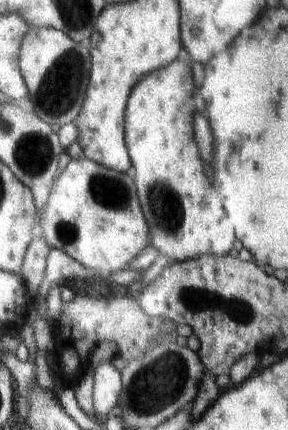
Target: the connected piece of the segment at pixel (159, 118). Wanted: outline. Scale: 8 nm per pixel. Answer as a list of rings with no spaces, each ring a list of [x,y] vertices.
[[[173,61],[171,65],[163,66],[156,69],[154,72],[147,73],[143,76],[131,90],[129,101],[126,105],[125,112],[125,143],[128,149],[129,157],[131,158],[131,175],[136,183],[136,190],[138,193],[139,203],[147,220],[149,226],[152,246],[156,247],[160,253],[163,262],[182,262],[191,261],[194,262],[198,257],[204,255],[222,256],[233,252],[233,243],[235,243],[235,232],[232,221],[228,218],[227,213],[224,212],[224,207],[221,205],[220,197],[215,191],[213,185],[209,183],[209,179],[205,177],[203,173],[203,167],[201,167],[201,159],[199,159],[199,151],[197,151],[197,145],[195,145],[195,139],[193,139],[193,111],[195,111],[195,101],[193,101],[193,91],[195,91],[195,85],[193,85],[193,75],[191,75],[191,67],[185,65],[183,61]]]

